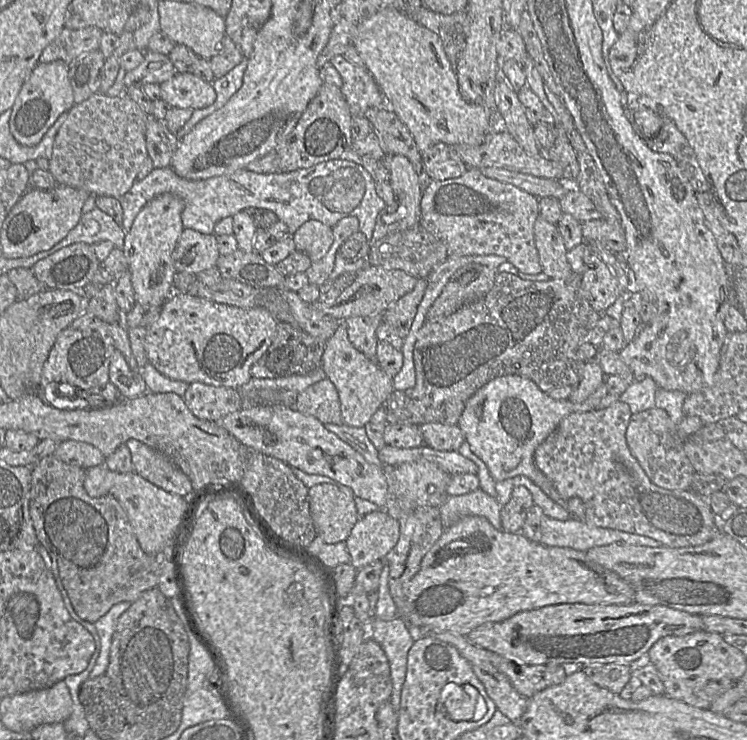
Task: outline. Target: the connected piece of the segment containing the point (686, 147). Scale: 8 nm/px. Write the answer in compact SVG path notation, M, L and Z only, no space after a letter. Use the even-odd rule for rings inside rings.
M626 93L625 96L628 96L628 118L647 146L654 152L673 156L696 193L712 192L711 183L702 171L693 148L676 124L666 120L656 134L645 134L637 121L637 113L644 108L638 103L638 97L635 94Z

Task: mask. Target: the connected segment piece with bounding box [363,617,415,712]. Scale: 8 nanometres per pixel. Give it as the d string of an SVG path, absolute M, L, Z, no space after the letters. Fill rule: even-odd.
M401 617L392 620L374 618L366 626L366 640L373 639L384 651L390 666L392 693L389 698L399 712L400 695L407 672L407 656L414 643L408 625Z

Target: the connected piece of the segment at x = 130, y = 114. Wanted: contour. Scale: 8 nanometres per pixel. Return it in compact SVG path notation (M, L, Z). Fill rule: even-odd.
M98 92L75 104L68 111L65 122L55 136L52 155L48 160L48 171L58 185L85 190L96 196L122 197L136 182L139 170L148 157L145 139L147 117L148 115L128 96L111 97Z

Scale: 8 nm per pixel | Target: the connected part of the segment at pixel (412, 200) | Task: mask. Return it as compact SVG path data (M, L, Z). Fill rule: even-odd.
M386 155L382 161L389 171L388 181L394 191L395 202L386 206L378 214L373 235L369 240L370 245L389 233L412 228L419 223L421 216L422 187L420 173L417 172L408 158L402 155ZM400 206L407 209L407 214L399 220L387 223L384 216L394 213Z

